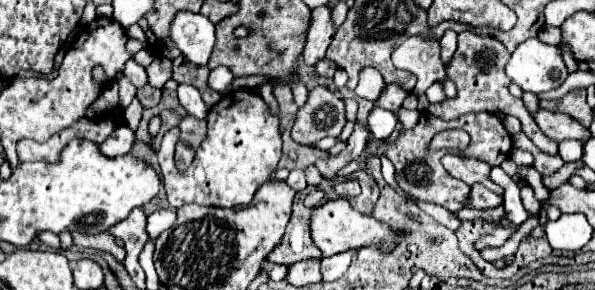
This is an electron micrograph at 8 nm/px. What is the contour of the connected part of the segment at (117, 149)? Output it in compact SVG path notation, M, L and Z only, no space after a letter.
M120 125L114 129L114 133L100 145L100 153L106 157L118 157L118 155L126 155L132 149L134 143L134 133L126 127Z

